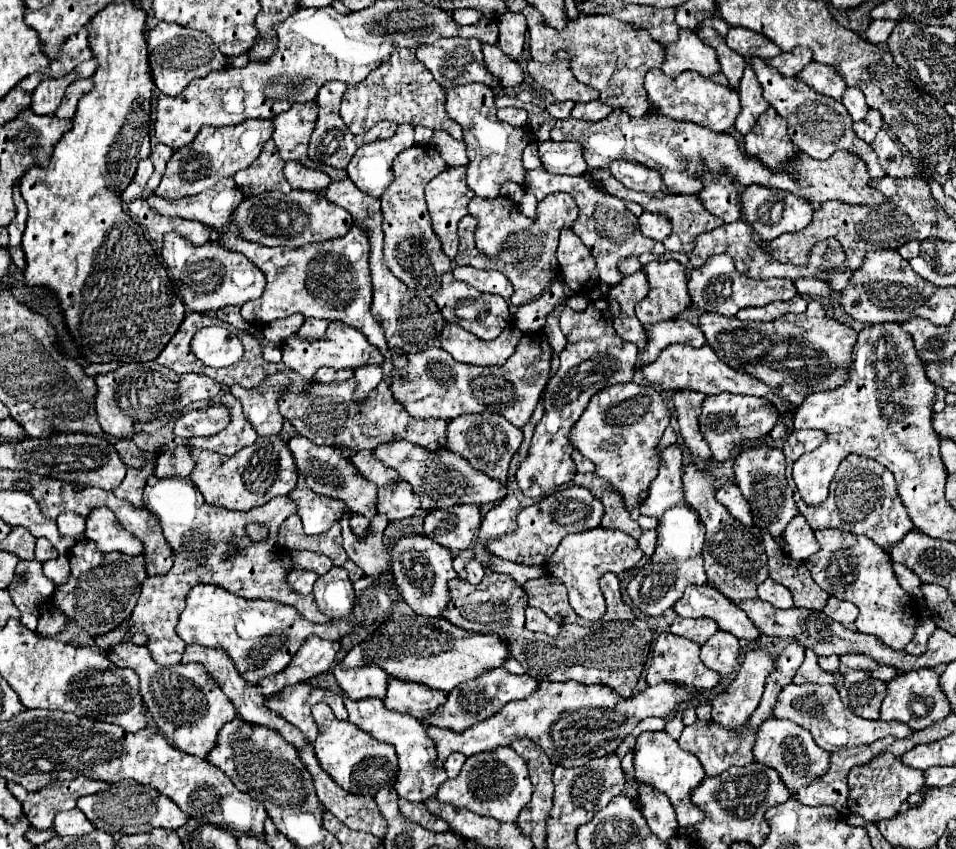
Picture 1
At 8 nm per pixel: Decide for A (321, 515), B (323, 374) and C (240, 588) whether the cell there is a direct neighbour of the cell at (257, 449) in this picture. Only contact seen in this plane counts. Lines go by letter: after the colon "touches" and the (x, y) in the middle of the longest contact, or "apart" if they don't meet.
A: touches (295, 486)
B: apart
C: touches (227, 508)

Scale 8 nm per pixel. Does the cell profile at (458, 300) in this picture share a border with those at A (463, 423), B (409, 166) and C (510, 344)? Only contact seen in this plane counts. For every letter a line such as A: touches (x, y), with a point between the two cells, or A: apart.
A: apart
B: touches (440, 282)
C: touches (476, 335)

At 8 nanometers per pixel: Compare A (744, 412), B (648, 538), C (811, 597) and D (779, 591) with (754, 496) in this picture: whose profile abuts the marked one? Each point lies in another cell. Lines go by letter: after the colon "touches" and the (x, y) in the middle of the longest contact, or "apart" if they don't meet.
A: touches (749, 446)
B: apart
C: touches (773, 539)
D: apart

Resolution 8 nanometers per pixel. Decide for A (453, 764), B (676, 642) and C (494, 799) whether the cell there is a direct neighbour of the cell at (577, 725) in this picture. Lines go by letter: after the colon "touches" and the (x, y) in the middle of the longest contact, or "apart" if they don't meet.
A: touches (452, 753)
B: touches (679, 683)
C: touches (488, 751)

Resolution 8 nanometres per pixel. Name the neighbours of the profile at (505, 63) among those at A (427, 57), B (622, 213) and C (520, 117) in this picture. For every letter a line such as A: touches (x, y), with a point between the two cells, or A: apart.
A: touches (487, 68)
B: apart
C: apart

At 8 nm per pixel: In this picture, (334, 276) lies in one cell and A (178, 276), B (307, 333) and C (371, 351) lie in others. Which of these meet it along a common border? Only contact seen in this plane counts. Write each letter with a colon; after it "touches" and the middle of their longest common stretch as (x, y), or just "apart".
A: touches (253, 263)
B: touches (318, 317)
C: touches (362, 334)

